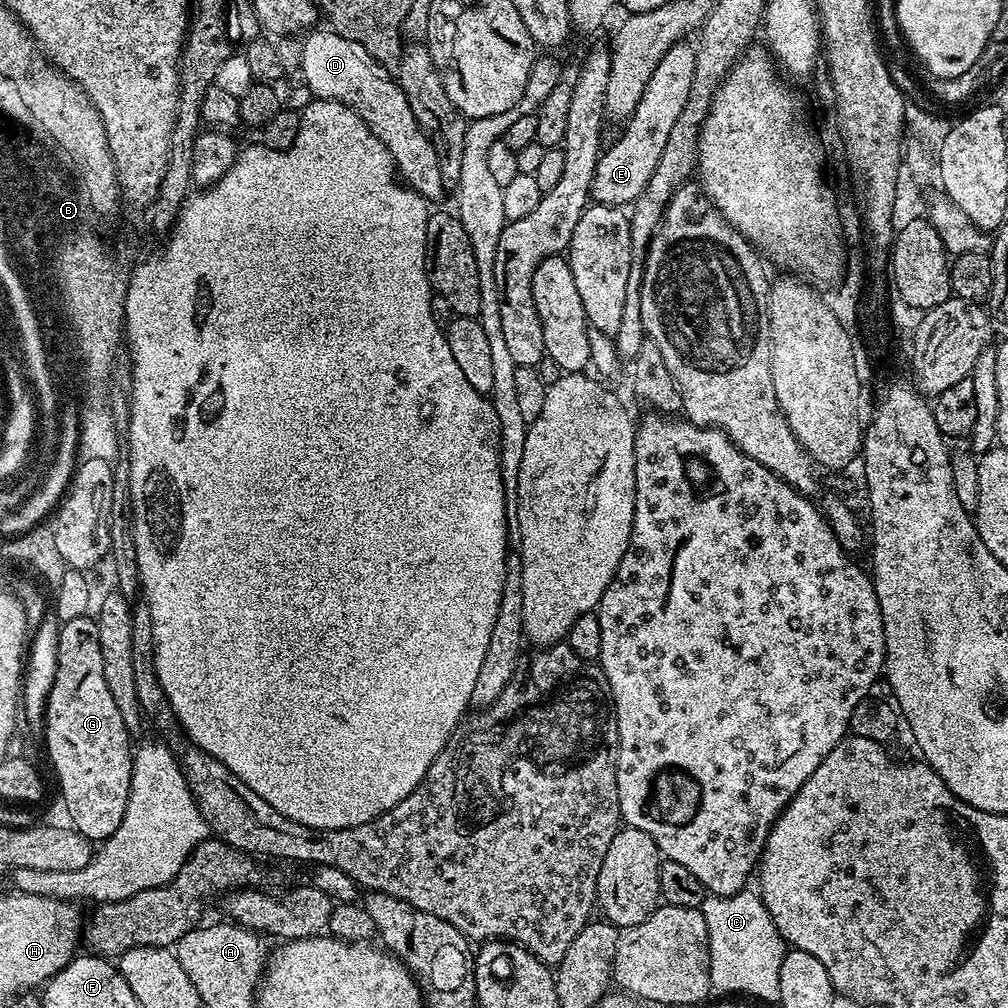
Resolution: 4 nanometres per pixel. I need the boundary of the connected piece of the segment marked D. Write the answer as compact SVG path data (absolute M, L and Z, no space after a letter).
M331 30L320 31L309 31L302 40L298 72L304 75L311 95L321 100L337 100L352 108L392 155L399 179L425 200L435 202L446 191L446 185L438 170L438 156L434 154L432 141L414 118L414 110L410 110L406 94L402 94L395 79L378 66L378 62L374 62L358 42L342 38Z

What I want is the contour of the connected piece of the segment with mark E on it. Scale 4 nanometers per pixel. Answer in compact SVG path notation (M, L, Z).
M691 39L680 40L658 62L654 74L650 74L650 82L642 90L642 98L638 106L634 106L632 115L627 117L624 133L605 147L598 158L598 166L594 170L591 199L597 204L609 204L615 208L631 205L646 190L650 182L650 174L654 174L654 166L658 166L658 158L662 158L662 150L666 150L666 141L670 138L670 129L678 122L678 114L682 114L682 106L686 106L686 98L690 98L690 86L694 78L694 58L696 46Z

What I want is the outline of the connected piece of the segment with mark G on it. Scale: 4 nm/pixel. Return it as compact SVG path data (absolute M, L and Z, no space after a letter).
M91 615L63 621L58 638L57 673L49 692L46 723L42 738L48 743L48 756L60 783L60 796L68 811L71 827L81 836L93 842L110 839L114 830L122 826L122 814L126 814L126 802L130 798L130 778L134 744L128 741L130 730L114 702L114 694L106 687L102 671L102 646L98 646L98 626Z

